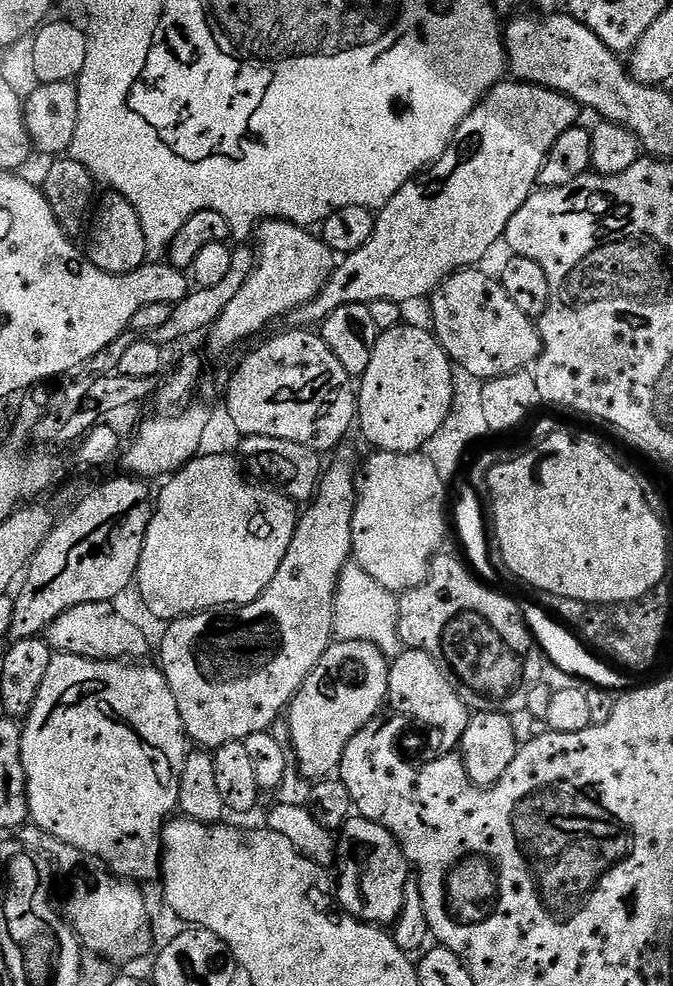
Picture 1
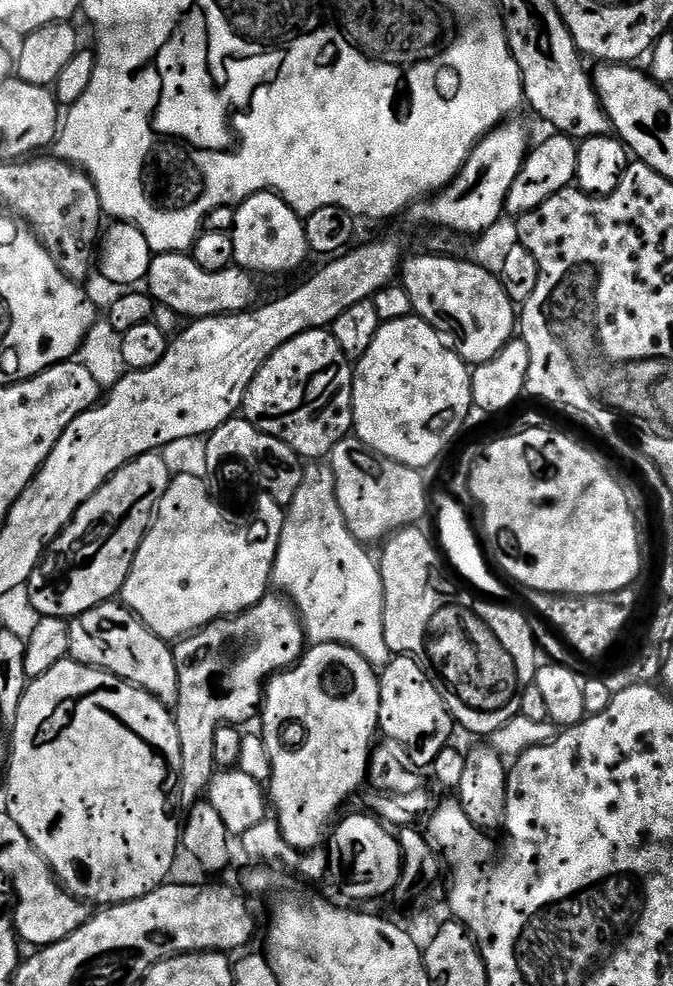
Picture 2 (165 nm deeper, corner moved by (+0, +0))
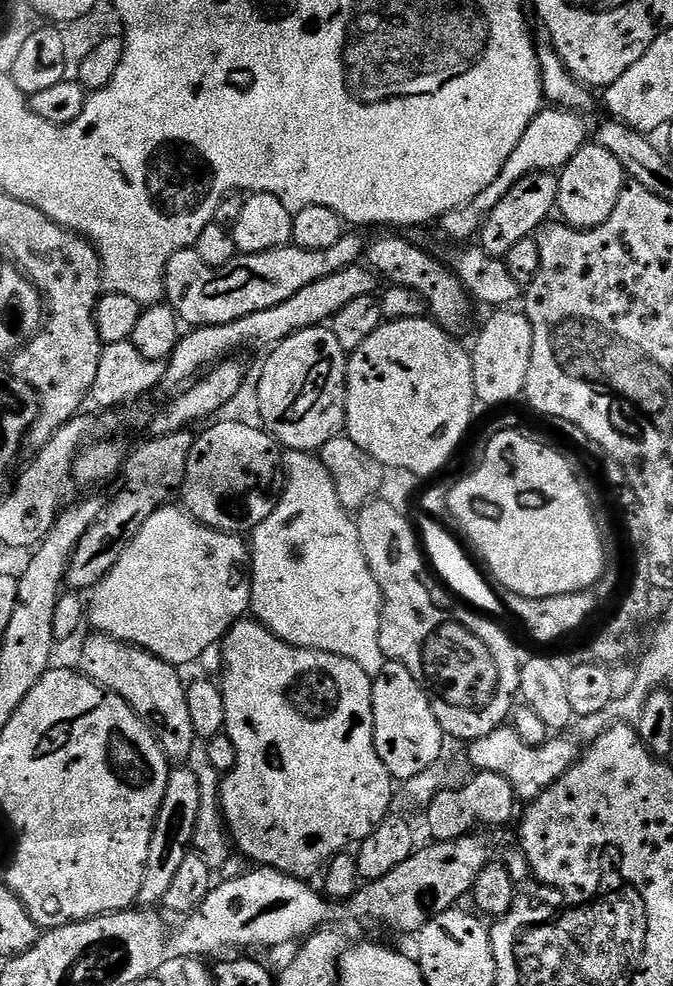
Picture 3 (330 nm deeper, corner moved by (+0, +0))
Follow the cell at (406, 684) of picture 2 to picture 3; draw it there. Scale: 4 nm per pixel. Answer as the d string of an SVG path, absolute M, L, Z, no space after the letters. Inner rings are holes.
M399 662L385 663L382 674L372 682L372 709L374 710L374 742L378 758L386 766L393 781L403 782L422 774L445 751L446 737L434 718L423 686Z

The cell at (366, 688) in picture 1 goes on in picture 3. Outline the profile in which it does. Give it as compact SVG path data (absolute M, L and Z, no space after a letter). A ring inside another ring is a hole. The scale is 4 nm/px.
M241 618L233 624L231 630L225 634L222 641L222 649L224 648L224 680L222 679L222 687L224 689L224 701L226 702L226 722L224 723L224 732L230 738L230 742L234 742L234 754L236 755L236 765L232 772L227 773L220 781L220 811L223 812L224 823L227 831L230 833L231 843L234 845L235 851L239 855L247 858L249 861L255 862L260 866L276 868L280 872L285 872L288 876L299 876L301 878L312 878L316 871L323 869L329 863L333 856L343 853L345 850L351 849L351 844L367 841L368 837L376 831L385 816L389 815L390 809L394 804L394 781L392 776L386 770L386 766L382 762L382 758L378 758L376 747L372 745L374 742L374 710L372 709L372 682L373 677L367 676L362 670L362 666L354 666L354 662L350 662L341 656L334 654L326 654L325 652L315 652L309 648L294 648L282 638L278 638L268 629L265 624L261 624L255 618Z

